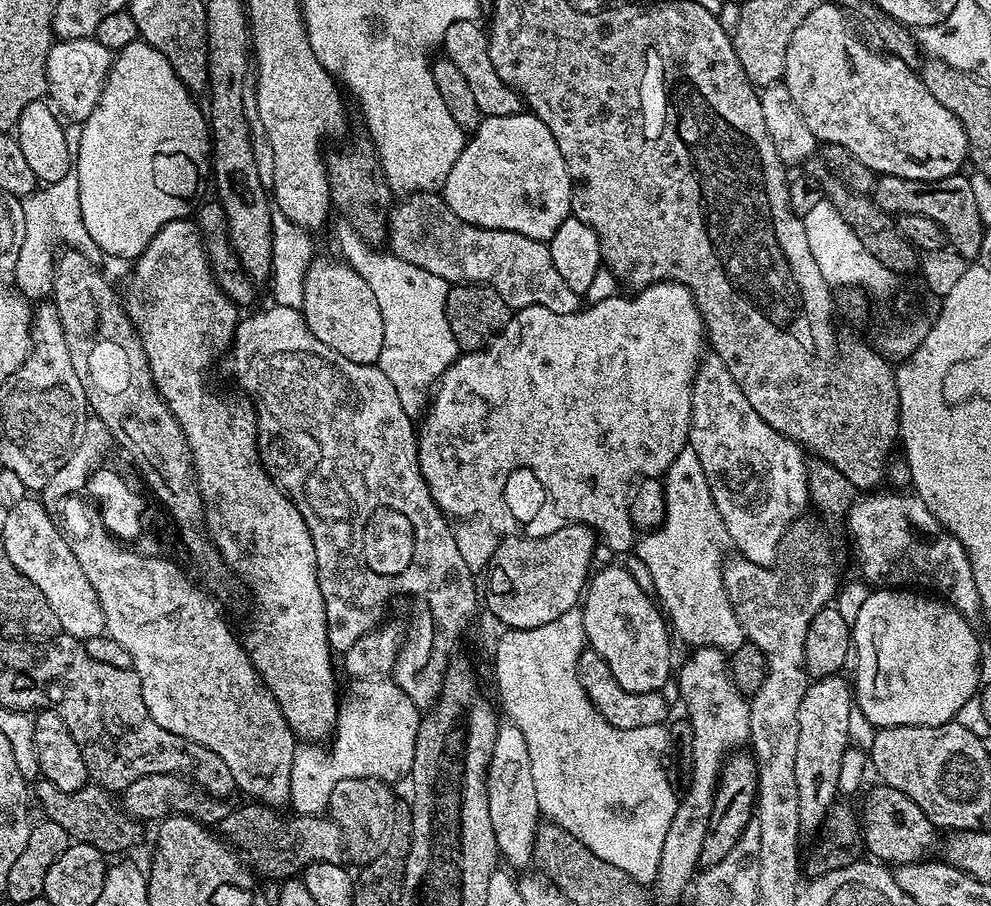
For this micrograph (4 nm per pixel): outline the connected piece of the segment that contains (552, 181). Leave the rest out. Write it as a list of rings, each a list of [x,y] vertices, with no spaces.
[[[524,112],[481,119],[465,143],[462,154],[458,154],[458,162],[454,162],[446,178],[442,195],[450,210],[467,224],[476,224],[479,228],[501,228],[545,242],[551,240],[554,230],[558,230],[558,226],[572,215],[572,179],[562,158],[562,150],[558,150],[554,134],[546,130],[540,119]]]

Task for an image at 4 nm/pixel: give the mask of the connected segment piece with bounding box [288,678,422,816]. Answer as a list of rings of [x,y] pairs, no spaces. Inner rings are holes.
[[[395,679],[358,680],[351,685],[352,697],[341,703],[336,730],[331,737],[332,757],[324,756],[319,743],[304,742],[297,747],[290,766],[290,808],[301,816],[318,816],[327,809],[330,790],[342,778],[374,778],[385,782],[409,775],[414,762],[414,746],[421,709],[397,686]]]

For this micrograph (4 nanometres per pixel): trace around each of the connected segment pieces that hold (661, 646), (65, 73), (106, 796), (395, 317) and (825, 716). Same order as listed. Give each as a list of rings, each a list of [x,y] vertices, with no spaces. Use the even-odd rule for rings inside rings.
[[[604,568],[593,575],[586,584],[586,595],[582,600],[584,635],[587,643],[610,666],[610,674],[624,690],[631,692],[658,692],[665,686],[668,675],[673,675],[672,640],[670,624],[657,601],[624,568]]]
[[[95,38],[61,40],[53,43],[46,58],[47,95],[50,97],[51,103],[61,113],[64,111],[72,119],[69,121],[88,120],[92,111],[98,106],[104,84],[108,81],[108,71],[112,68],[113,59],[114,53],[98,43]]]
[[[46,779],[39,781],[40,785],[35,785],[34,800],[40,803],[40,808],[47,819],[58,822],[62,830],[75,843],[86,843],[94,846],[98,851],[105,854],[111,852],[128,852],[140,840],[141,821],[133,820],[127,812],[121,810],[114,801],[113,793],[106,788],[101,788],[95,782],[89,782],[82,790],[73,792],[63,792],[58,790]]]
[[[340,222],[337,226],[336,240],[340,243],[339,255],[343,263],[352,267],[368,283],[370,290],[374,290],[374,298],[378,298],[378,310],[382,310],[384,323],[384,345],[378,366],[386,378],[394,382],[402,410],[406,410],[410,417],[419,417],[425,411],[430,393],[442,373],[461,355],[446,318],[450,285],[448,281],[438,278],[438,274],[430,274],[393,256],[391,251],[377,250],[367,244],[347,222]]]
[[[844,676],[813,679],[798,709],[798,754],[794,758],[794,779],[798,781],[798,818],[805,833],[815,833],[824,823],[826,814],[837,803],[839,768],[844,752],[850,748],[850,714],[854,696]]]

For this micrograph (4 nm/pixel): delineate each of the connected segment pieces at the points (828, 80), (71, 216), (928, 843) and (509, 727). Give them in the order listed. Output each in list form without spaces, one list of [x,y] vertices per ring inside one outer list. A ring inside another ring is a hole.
[[[825,2],[822,6],[818,6],[818,10],[813,10],[811,14],[806,14],[806,18],[802,18],[802,26],[798,26],[798,30],[794,30],[794,38],[790,38],[790,46],[786,46],[786,70],[782,82],[790,90],[794,102],[798,102],[798,110],[802,110],[802,118],[806,118],[806,126],[810,126],[817,141],[824,144],[846,146],[846,150],[850,150],[850,154],[854,154],[854,158],[866,162],[866,166],[870,166],[870,170],[880,176],[941,180],[947,176],[957,175],[963,169],[960,167],[968,160],[966,130],[962,130],[962,122],[958,122],[958,118],[954,118],[954,114],[950,110],[946,110],[946,106],[942,106],[942,102],[938,102],[938,98],[934,98],[934,94],[930,94],[930,90],[926,90],[926,86],[920,80],[917,69],[913,65],[902,62],[897,56],[885,54],[880,50],[875,52],[874,49],[867,48],[856,37],[856,32],[848,25],[847,19],[849,20],[849,17],[839,3]]]
[[[71,170],[61,181],[41,187],[35,194],[23,197],[22,203],[26,218],[26,238],[22,242],[22,250],[18,250],[18,266],[14,273],[14,280],[18,283],[36,284],[39,280],[49,279],[50,265],[54,260],[52,247],[55,244],[64,243],[64,246],[89,258],[97,255],[94,238],[86,234],[86,226],[82,222],[80,187],[75,170]]]
[[[883,782],[877,785],[877,788],[865,794],[864,809],[861,807],[858,812],[862,825],[862,844],[867,855],[885,866],[921,863],[938,835],[936,825],[926,818],[915,802],[902,794],[902,790],[894,790]]]
[[[504,722],[496,729],[494,754],[488,767],[488,805],[490,806],[490,826],[496,831],[497,853],[513,869],[527,869],[533,863],[532,847],[536,828],[542,823],[542,813],[538,806],[538,793],[534,791],[534,774],[530,770],[530,750],[526,750],[526,740],[518,726]]]

